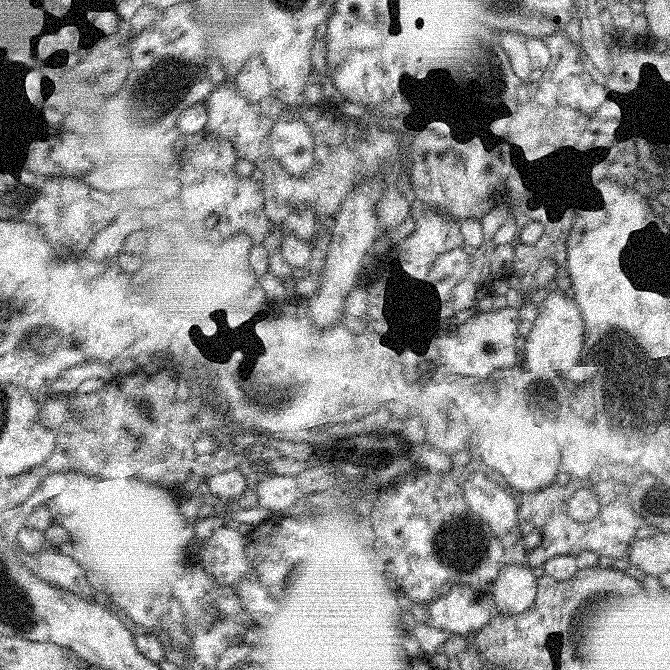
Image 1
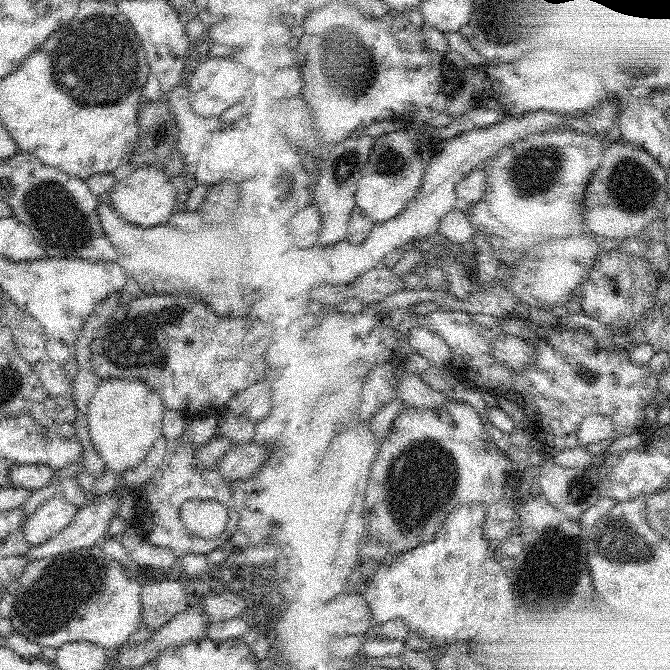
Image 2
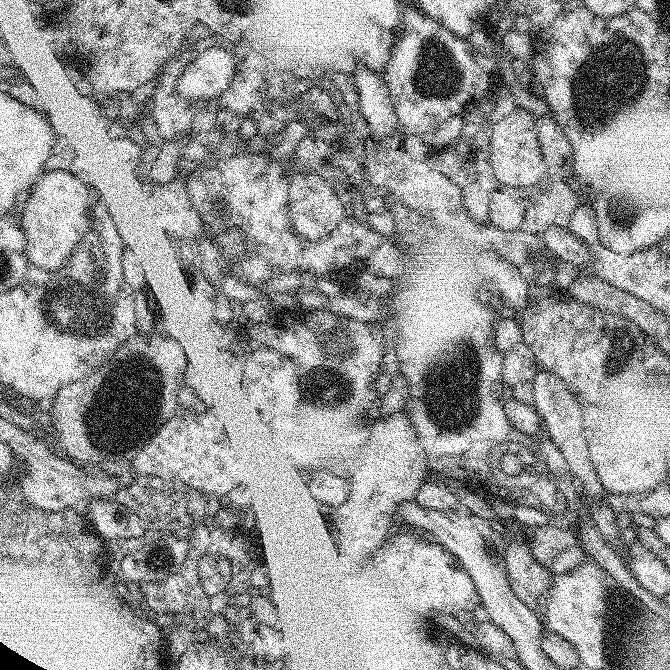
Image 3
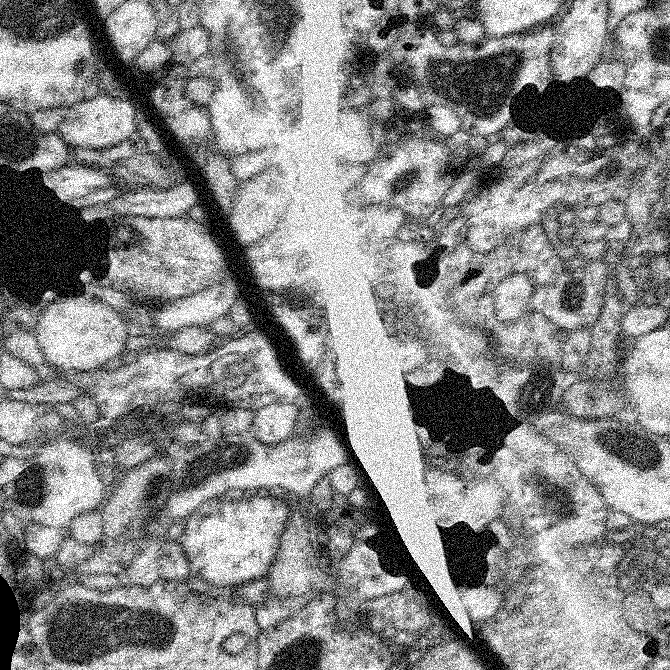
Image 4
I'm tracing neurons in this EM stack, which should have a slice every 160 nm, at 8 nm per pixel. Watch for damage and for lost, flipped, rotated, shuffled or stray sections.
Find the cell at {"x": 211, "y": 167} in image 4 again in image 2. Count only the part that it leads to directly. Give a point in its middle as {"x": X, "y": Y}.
{"x": 305, "y": 225}

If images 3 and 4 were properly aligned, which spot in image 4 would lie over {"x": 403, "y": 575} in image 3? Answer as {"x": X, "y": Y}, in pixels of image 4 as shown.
{"x": 240, "y": 554}

